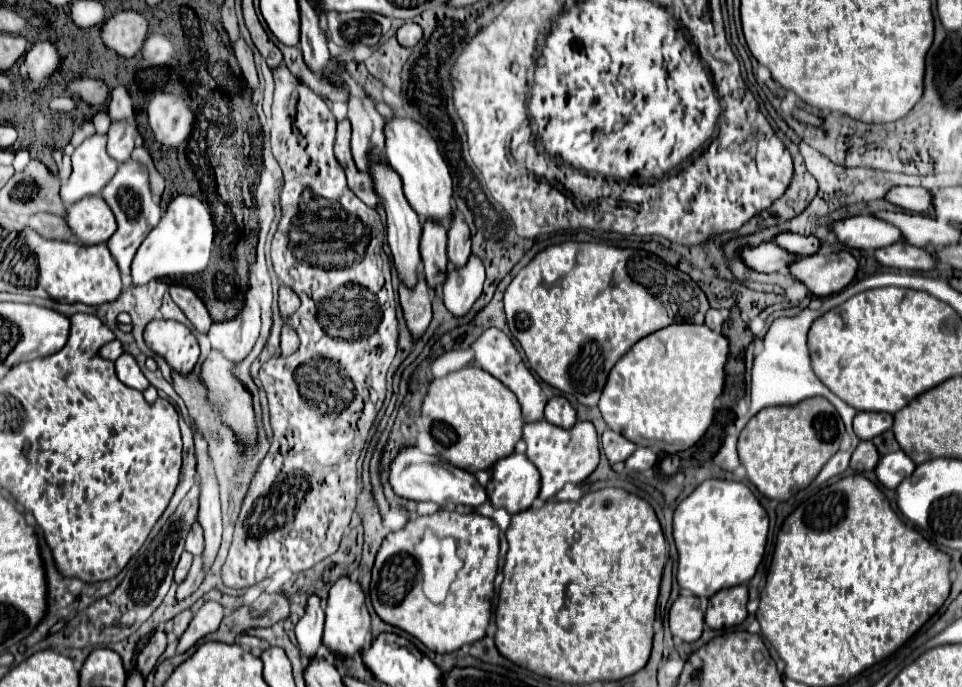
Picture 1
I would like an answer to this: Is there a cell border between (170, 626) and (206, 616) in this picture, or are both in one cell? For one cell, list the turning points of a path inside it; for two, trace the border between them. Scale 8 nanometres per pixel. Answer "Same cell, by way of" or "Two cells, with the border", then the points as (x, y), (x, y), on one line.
Two cells, with the border (179, 640), (180, 636), (186, 631), (188, 624), (190, 624), (190, 620), (192, 620), (194, 613)

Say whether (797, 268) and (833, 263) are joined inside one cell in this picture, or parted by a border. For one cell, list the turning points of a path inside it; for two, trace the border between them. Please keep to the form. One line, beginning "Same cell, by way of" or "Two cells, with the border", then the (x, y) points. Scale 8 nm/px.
Same cell, by way of (816, 270)

